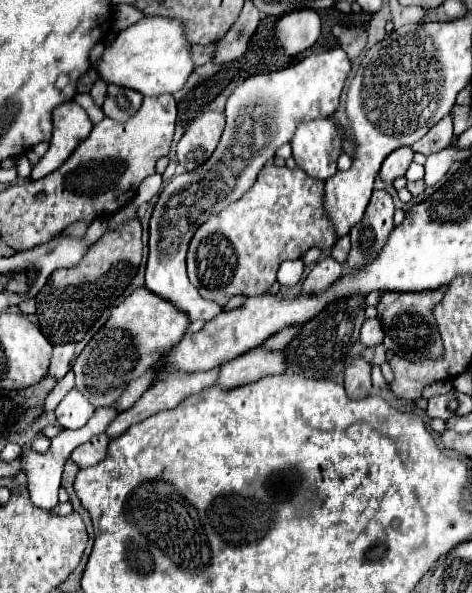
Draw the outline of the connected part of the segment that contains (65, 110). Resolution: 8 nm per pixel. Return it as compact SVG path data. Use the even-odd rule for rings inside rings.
M65 102L53 110L53 138L45 156L31 168L31 178L39 180L57 170L71 152L85 140L91 132L93 124L87 112L75 102Z

